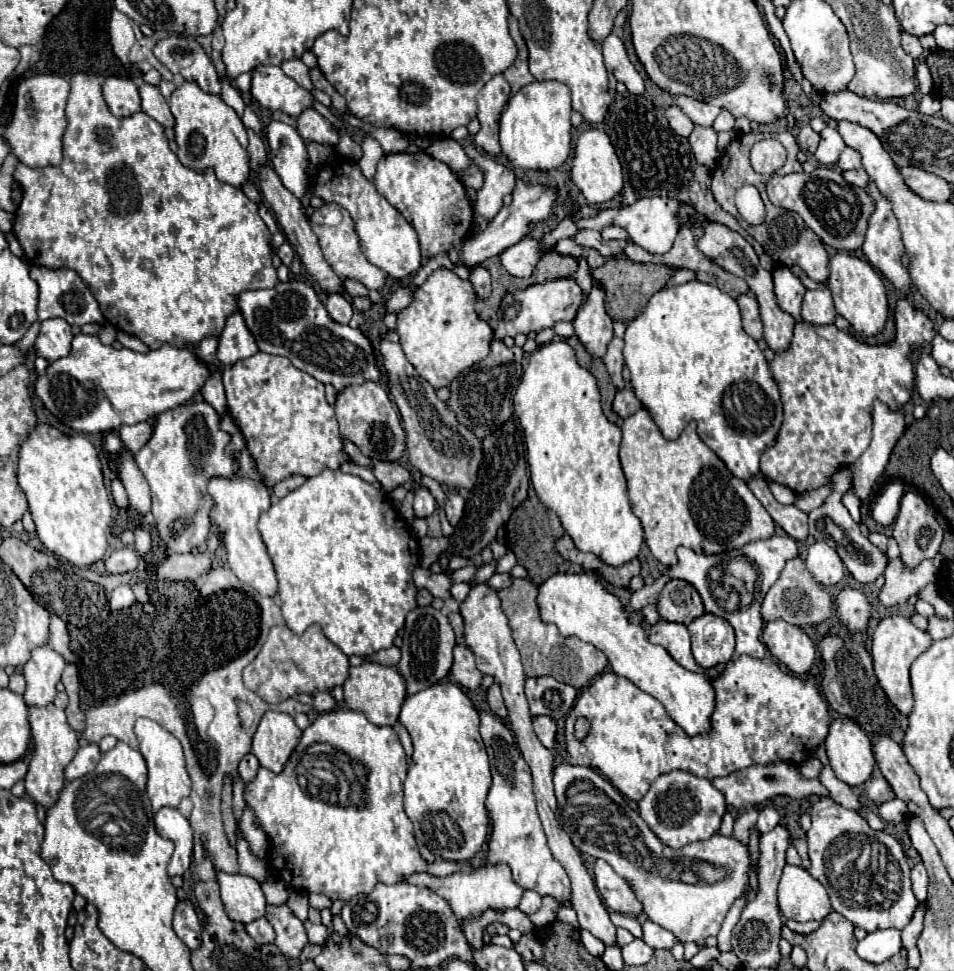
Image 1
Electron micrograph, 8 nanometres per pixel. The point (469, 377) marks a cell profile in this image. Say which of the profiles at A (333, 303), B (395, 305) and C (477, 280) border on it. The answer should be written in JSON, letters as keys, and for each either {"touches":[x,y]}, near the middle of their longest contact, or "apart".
{"A":"apart","B":"apart","C":"apart"}

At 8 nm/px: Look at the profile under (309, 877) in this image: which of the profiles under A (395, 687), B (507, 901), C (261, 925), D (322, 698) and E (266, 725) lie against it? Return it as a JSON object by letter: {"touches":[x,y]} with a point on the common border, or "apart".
{"A":{"touches":[367,718]},"B":{"touches":[436,874]},"C":"apart","D":{"touches":[325,712]},"E":{"touches":[287,759]}}

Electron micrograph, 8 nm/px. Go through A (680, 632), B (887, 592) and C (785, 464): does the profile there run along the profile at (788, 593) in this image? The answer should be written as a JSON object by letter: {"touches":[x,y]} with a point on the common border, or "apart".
{"A":"apart","B":"apart","C":"apart"}

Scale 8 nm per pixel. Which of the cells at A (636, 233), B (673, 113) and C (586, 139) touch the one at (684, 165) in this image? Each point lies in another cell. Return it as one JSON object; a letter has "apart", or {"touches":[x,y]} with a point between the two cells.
{"A":{"touches":[651,196]},"B":{"touches":[672,128]},"C":{"touches":[618,159]}}

